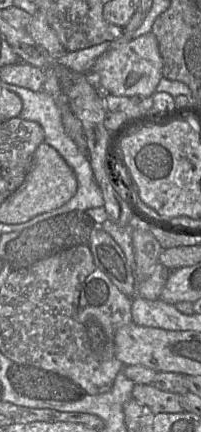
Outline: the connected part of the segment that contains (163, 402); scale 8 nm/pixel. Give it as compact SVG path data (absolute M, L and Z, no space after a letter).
M135 384L132 397L154 415L184 411L179 401L179 394L159 390L151 384Z

